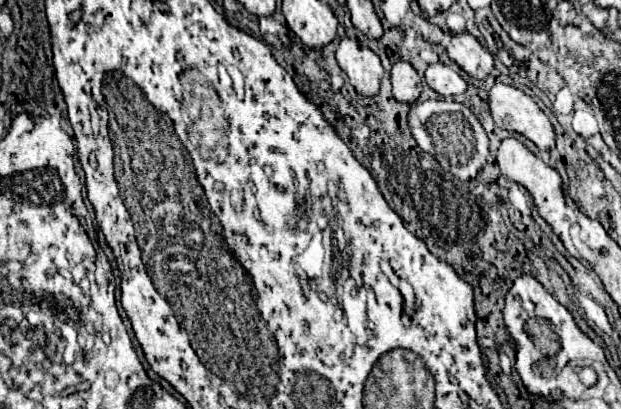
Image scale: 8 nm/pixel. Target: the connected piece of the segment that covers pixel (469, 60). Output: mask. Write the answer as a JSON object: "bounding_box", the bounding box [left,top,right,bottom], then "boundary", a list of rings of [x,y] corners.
{"bounding_box":[447,32,493,80],"boundary":[[[469,32],[453,34],[451,36],[451,46],[447,48],[447,54],[471,78],[485,80],[493,70],[493,56]]]}

